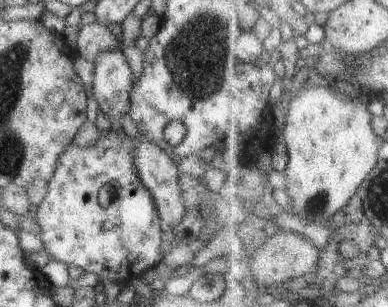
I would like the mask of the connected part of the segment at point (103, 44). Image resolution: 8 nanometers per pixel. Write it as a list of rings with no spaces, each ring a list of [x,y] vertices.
[[[95,21],[92,24],[80,26],[75,46],[75,52],[85,61],[93,64],[101,52],[114,50],[118,42],[116,36],[113,36],[105,25]]]

